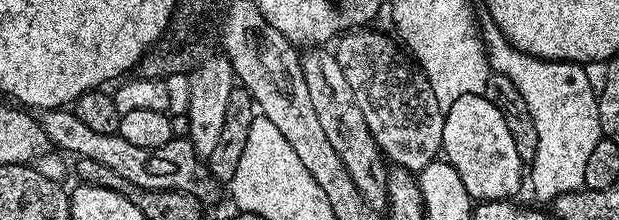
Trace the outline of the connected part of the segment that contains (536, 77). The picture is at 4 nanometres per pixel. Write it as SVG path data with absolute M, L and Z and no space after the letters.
M490 17L480 20L479 34L481 42L485 44L485 56L489 59L490 68L496 74L511 77L511 85L519 89L519 97L527 101L531 121L535 121L537 152L533 160L537 163L537 187L532 194L536 198L553 201L560 196L580 192L585 186L587 160L591 158L595 145L603 138L597 108L598 95L591 89L591 81L587 81L585 67L580 63L566 63L559 59L541 59L538 55L521 51Z

